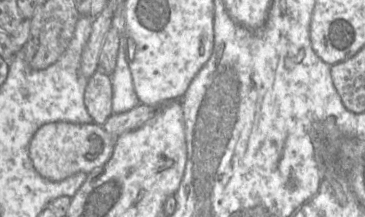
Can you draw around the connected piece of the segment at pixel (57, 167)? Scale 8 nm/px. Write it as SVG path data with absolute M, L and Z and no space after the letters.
M52 122L42 125L29 144L29 156L39 175L50 181L61 181L77 172L90 173L111 157L115 139L99 124Z

